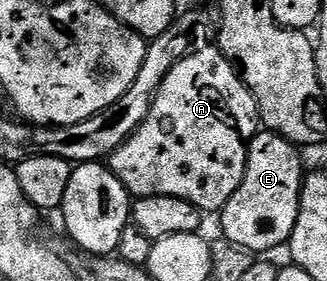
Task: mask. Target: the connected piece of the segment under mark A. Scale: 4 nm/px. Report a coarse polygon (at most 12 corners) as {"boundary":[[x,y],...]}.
{"boundary":[[215,45],[106,159],[133,199],[219,212],[260,109]]}

